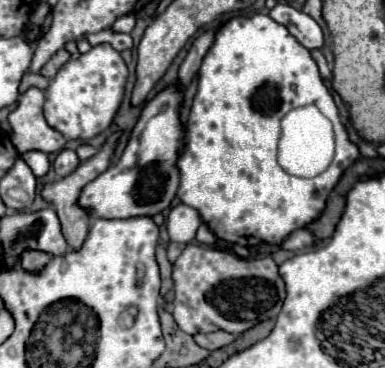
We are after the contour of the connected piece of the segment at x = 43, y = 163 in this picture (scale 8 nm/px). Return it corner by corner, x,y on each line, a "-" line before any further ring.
33,150
33,152
25,152
23,154
23,160
29,164
29,168
33,170
33,174
39,178
39,176
45,176
47,170
49,170
49,160
47,160
47,154
45,152
39,152
39,150

